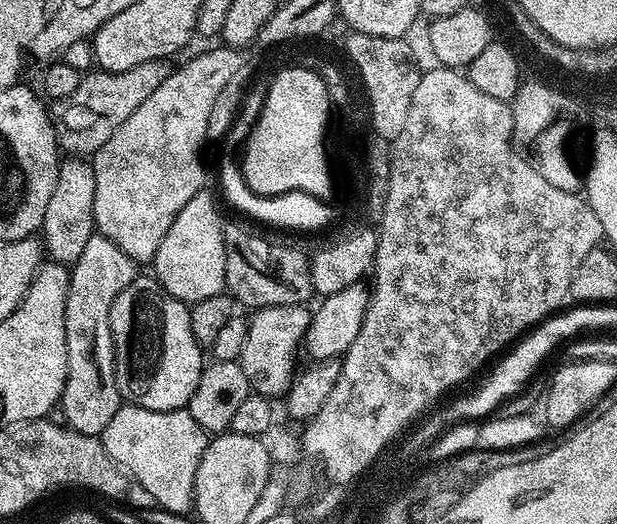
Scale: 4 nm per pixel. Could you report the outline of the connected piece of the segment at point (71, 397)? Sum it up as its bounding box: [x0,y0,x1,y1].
[60,232,139,437]

